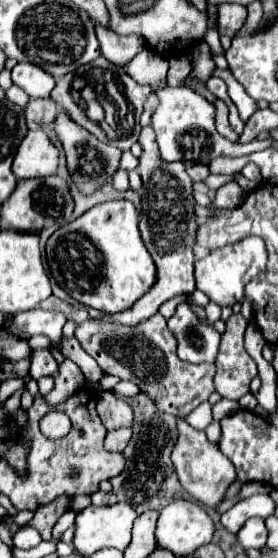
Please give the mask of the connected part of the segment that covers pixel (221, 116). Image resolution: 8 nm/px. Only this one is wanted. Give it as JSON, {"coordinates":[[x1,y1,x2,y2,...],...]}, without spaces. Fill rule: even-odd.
{"coordinates":[[218,100,214,106,216,106,216,128,218,128,218,132,220,132,224,138,228,138,230,142,238,142,240,134,236,134,236,132,230,128,230,124,228,124,228,108,226,108,226,104,222,104,222,102]]}

